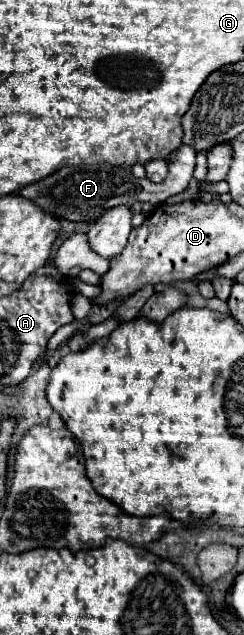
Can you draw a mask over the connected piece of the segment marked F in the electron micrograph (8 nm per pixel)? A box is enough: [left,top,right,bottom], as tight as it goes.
[16,146,196,222]

